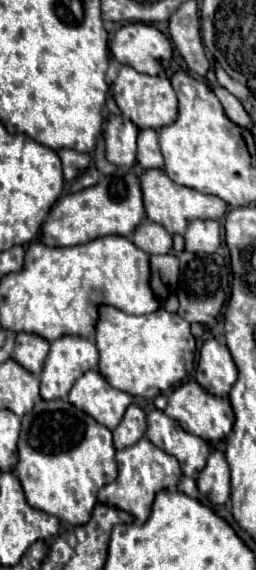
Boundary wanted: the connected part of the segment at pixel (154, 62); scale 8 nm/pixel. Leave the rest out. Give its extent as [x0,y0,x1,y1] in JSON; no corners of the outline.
[110,23,172,75]

